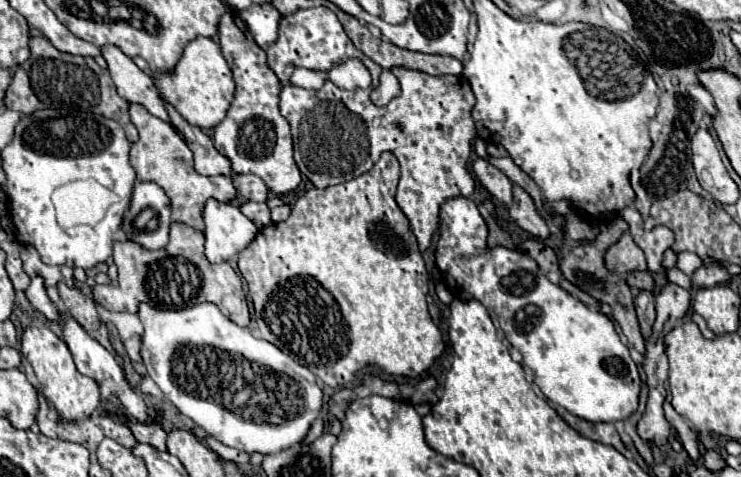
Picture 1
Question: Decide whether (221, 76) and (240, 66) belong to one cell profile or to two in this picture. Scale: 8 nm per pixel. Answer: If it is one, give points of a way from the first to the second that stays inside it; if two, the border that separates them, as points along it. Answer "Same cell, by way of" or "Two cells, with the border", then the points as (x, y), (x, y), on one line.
Two cells, with the border (214, 129), (225, 119), (233, 103), (236, 90), (233, 73), (216, 39)

